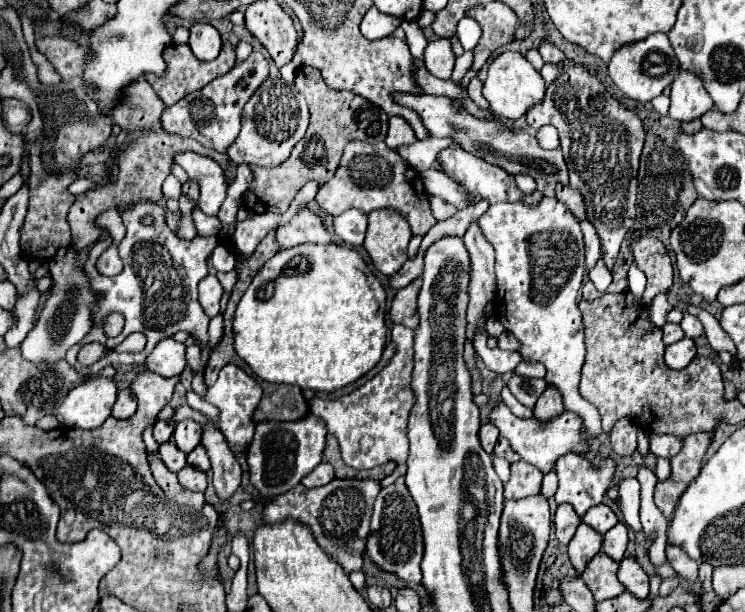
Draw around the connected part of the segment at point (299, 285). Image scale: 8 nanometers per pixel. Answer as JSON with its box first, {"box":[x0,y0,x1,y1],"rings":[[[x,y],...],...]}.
{"box":[234,243,386,393],"rings":[[[336,243],[296,245],[278,251],[242,295],[234,317],[234,347],[238,357],[264,381],[330,393],[356,381],[380,361],[386,345],[384,313],[384,287],[366,267],[360,253]]]}

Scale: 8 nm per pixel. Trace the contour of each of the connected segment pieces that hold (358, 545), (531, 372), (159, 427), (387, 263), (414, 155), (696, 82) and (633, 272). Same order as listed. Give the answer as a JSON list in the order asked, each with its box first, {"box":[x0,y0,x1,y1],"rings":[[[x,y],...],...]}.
[{"box":[260,479,380,571],"rings":[[[332,479],[328,485],[318,489],[306,489],[304,485],[296,485],[284,495],[272,497],[262,505],[260,521],[268,525],[282,523],[286,519],[294,519],[302,525],[308,525],[316,543],[328,553],[344,571],[358,571],[364,565],[364,547],[370,531],[372,503],[380,491],[378,481],[346,481]]]},{"box":[514,365,544,377],"rings":[[[518,365],[516,367],[516,371],[514,371],[516,375],[522,375],[522,377],[544,377],[544,365]]]},{"box":[154,419,174,443],"rings":[[[158,419],[156,425],[154,425],[154,439],[158,443],[166,443],[174,433],[174,421],[162,421]]]},{"box":[364,209,410,275],"rings":[[[378,209],[368,213],[368,231],[364,249],[372,259],[372,265],[382,275],[394,275],[406,263],[406,247],[410,241],[410,225],[404,217],[392,209]]]},{"box":[398,137,453,173],"rings":[[[430,137],[426,141],[416,141],[412,145],[404,145],[404,147],[398,147],[398,153],[402,159],[406,159],[418,173],[420,171],[426,171],[434,165],[434,155],[442,149],[446,149],[450,143],[453,143],[453,139],[446,137],[446,139],[436,139],[436,137]]]},{"box":[668,69,714,121],"rings":[[[684,69],[672,83],[670,99],[672,105],[668,115],[676,121],[692,121],[696,117],[702,117],[714,105],[708,91],[704,89],[702,79]]]},{"box":[628,263,647,301],"rings":[[[632,263],[632,267],[628,271],[628,281],[629,292],[638,301],[645,290],[647,280],[645,274],[634,263]]]}]

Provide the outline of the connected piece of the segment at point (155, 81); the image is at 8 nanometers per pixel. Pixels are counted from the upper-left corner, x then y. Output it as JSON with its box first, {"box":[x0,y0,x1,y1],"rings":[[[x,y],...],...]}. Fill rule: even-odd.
{"box":[146,41,236,105],"rings":[[[224,41],[220,55],[214,61],[200,61],[192,55],[192,49],[188,45],[170,45],[164,51],[164,59],[168,63],[168,69],[164,73],[164,77],[154,77],[154,75],[146,75],[146,81],[152,85],[152,89],[158,93],[158,97],[166,103],[166,105],[174,105],[178,103],[184,95],[202,89],[204,85],[208,85],[212,79],[224,75],[226,71],[230,71],[236,63],[236,45],[230,41]]]}

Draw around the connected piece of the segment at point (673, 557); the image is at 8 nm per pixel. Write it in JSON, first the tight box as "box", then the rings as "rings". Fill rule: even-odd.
{"box":[666,547,698,585],"rings":[[[666,547],[666,557],[674,571],[688,583],[694,585],[698,583],[698,563],[692,561],[680,547]]]}

